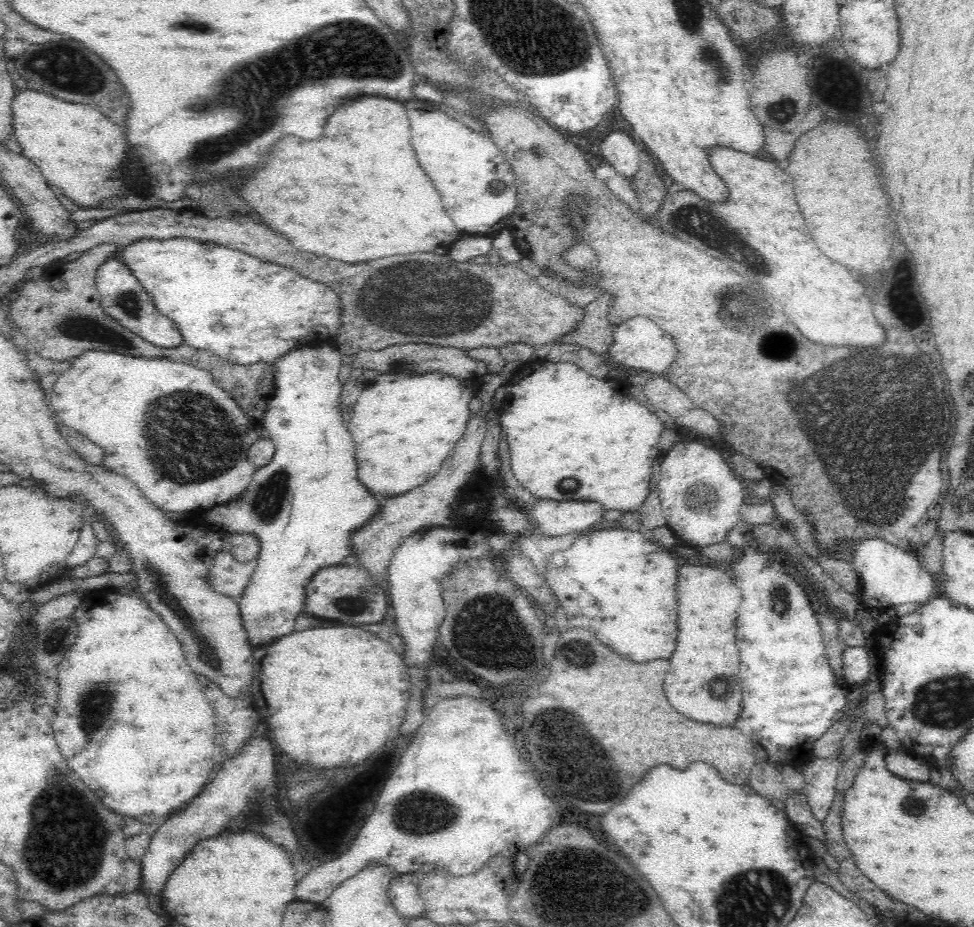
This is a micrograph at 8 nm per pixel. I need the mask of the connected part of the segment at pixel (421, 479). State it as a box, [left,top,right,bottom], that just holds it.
[350,372,476,497]

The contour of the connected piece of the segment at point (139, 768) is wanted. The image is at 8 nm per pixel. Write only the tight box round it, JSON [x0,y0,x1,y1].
[51,588,215,824]

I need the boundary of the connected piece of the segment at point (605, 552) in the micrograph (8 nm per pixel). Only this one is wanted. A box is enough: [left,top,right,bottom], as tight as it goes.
[544,530,678,664]

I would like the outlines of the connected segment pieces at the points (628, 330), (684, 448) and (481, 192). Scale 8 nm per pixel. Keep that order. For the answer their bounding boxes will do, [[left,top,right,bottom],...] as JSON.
[[609,316,676,372],[658,441,746,548],[408,110,518,234]]

